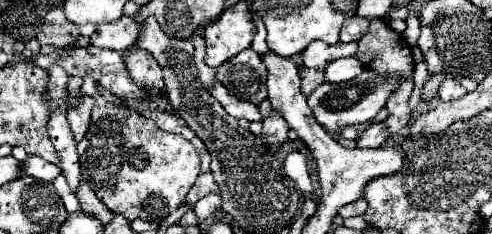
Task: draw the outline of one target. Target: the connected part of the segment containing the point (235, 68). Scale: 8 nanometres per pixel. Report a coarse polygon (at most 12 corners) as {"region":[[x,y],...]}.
{"region":[[245,49],[217,67],[229,95],[253,105],[267,99],[267,69]]}

